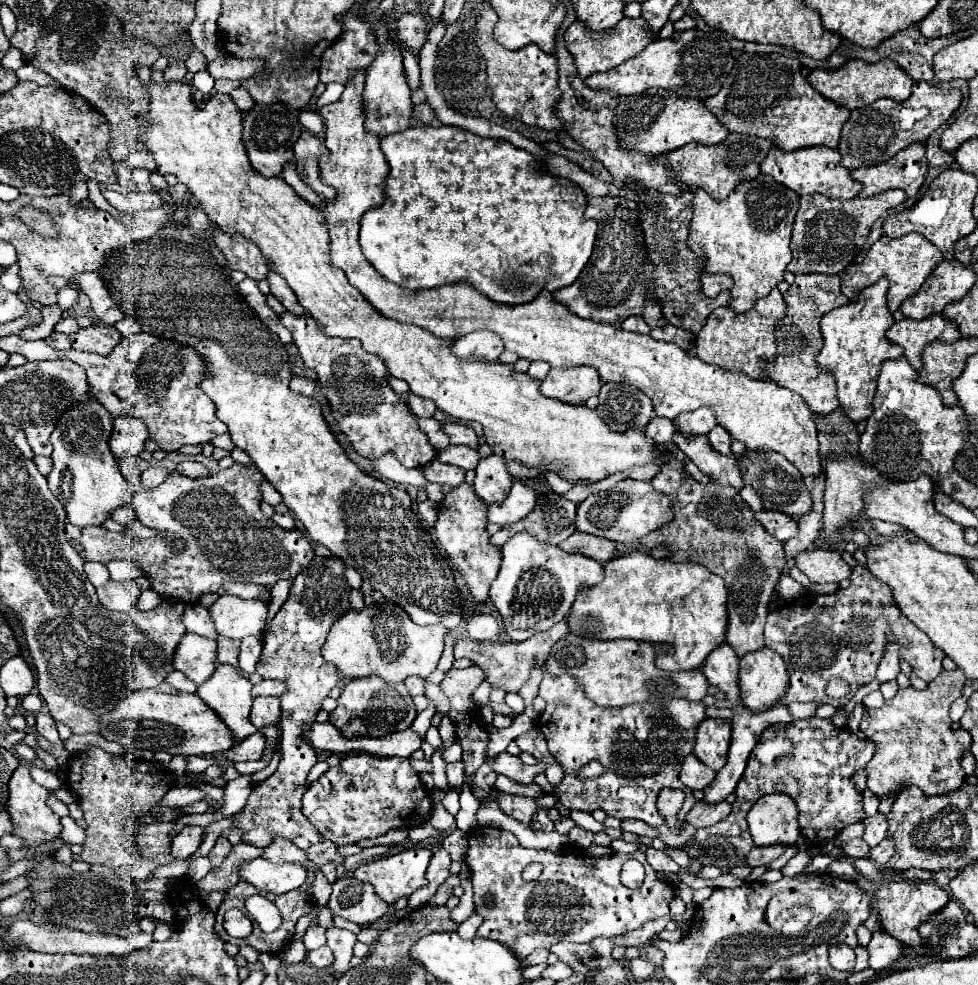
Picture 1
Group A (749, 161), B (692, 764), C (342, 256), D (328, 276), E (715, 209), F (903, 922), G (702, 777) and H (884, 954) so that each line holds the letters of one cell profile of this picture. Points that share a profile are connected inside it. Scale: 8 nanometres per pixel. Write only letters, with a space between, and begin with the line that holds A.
A
B G
C
D
E
F
H

